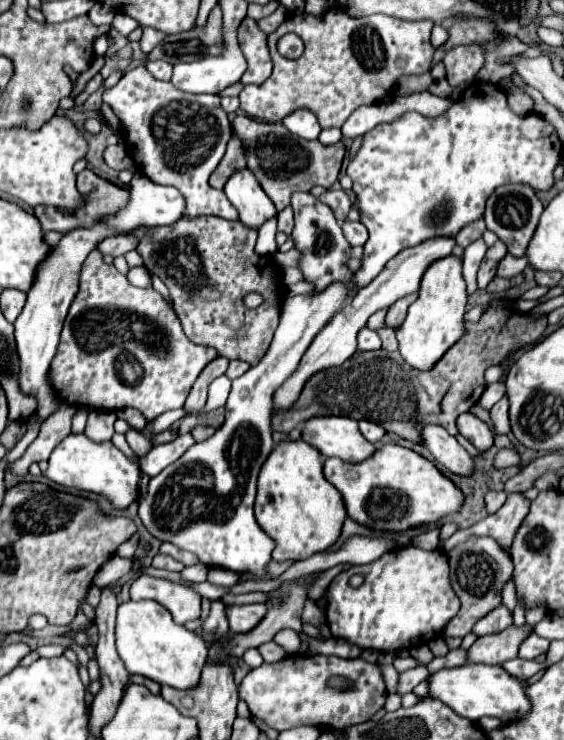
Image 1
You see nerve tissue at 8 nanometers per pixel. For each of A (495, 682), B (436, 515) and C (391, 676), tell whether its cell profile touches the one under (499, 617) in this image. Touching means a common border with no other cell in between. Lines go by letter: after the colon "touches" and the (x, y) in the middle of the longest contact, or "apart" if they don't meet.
A: apart
B: apart
C: apart

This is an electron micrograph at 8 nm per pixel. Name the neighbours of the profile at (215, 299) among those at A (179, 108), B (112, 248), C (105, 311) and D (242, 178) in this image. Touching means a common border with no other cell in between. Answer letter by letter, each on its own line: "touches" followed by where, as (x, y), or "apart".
A: touches (214, 215)
B: touches (135, 238)
C: touches (189, 338)
D: touches (247, 225)

